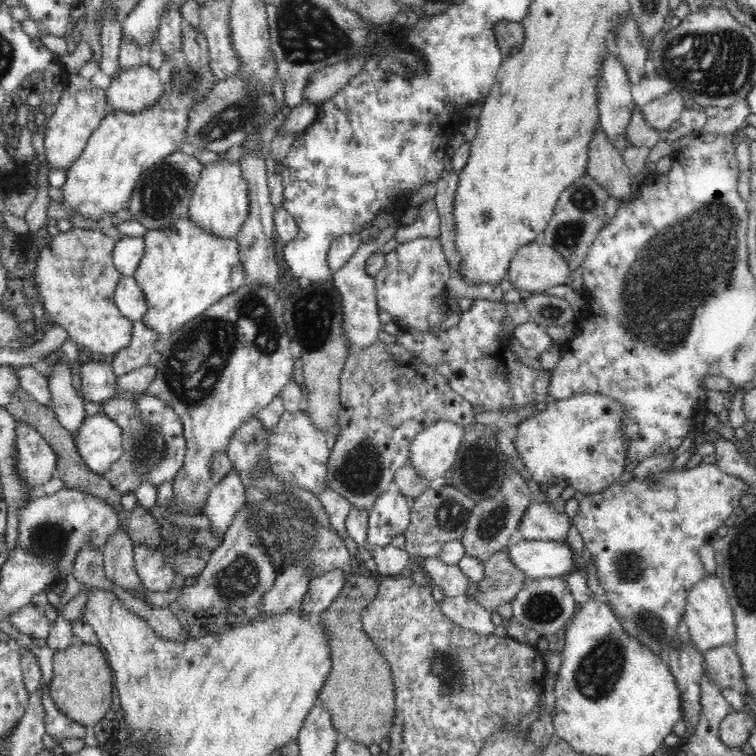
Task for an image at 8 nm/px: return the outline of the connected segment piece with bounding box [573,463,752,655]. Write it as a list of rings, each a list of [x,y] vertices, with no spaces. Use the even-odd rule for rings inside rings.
[[[698,464],[694,468],[682,468],[682,470],[670,470],[656,472],[656,474],[648,474],[642,481],[632,480],[627,483],[614,483],[612,486],[605,488],[597,493],[586,495],[579,501],[579,509],[573,517],[573,524],[576,526],[582,539],[584,539],[585,547],[590,551],[596,566],[596,576],[598,582],[605,591],[610,602],[612,613],[620,619],[620,623],[624,625],[626,633],[632,638],[638,639],[644,647],[650,649],[652,653],[660,655],[662,648],[680,648],[680,644],[676,642],[676,629],[678,628],[678,620],[685,614],[685,606],[689,590],[704,578],[708,573],[704,569],[702,559],[700,560],[700,548],[708,541],[708,534],[716,533],[718,528],[728,520],[728,516],[734,512],[734,508],[740,506],[740,498],[744,494],[748,494],[748,490],[752,488],[750,483],[741,480],[738,476],[725,474],[716,464]]]

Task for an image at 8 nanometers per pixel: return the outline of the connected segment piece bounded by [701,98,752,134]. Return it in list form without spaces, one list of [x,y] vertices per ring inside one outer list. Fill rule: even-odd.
[[[736,99],[736,102],[720,110],[716,116],[708,117],[701,132],[716,134],[734,133],[740,126],[745,126],[748,116],[752,116],[748,99]]]

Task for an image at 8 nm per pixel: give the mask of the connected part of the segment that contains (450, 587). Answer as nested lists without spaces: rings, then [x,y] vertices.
[[[426,557],[423,560],[424,574],[434,585],[442,588],[446,596],[466,595],[470,581],[457,564],[446,564],[440,557]]]

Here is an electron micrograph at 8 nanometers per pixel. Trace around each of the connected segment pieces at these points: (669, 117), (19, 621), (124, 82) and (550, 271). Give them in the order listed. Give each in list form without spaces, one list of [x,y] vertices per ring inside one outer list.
[[[670,91],[638,109],[642,111],[644,119],[660,132],[667,130],[672,122],[680,118],[680,114],[685,109],[684,97],[676,91]]]
[[[32,603],[13,612],[7,620],[11,622],[13,628],[30,635],[36,641],[44,641],[53,628],[53,624],[48,621],[43,610]]]
[[[149,65],[120,71],[107,88],[110,111],[124,110],[139,113],[156,104],[163,95],[162,80]]]
[[[542,239],[516,250],[507,277],[515,288],[532,294],[565,284],[570,276],[568,261]]]

